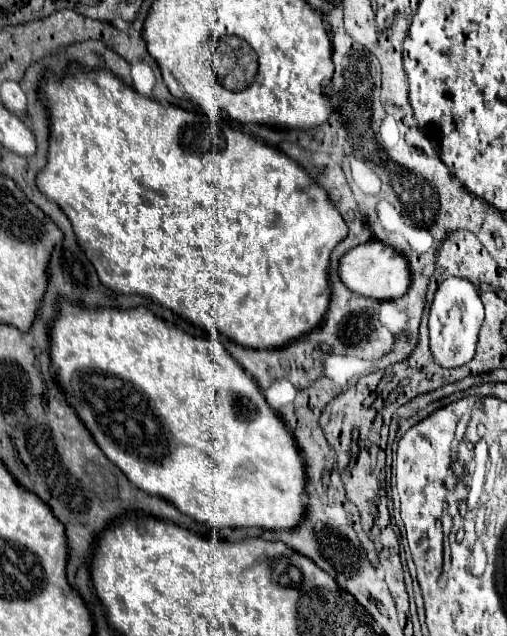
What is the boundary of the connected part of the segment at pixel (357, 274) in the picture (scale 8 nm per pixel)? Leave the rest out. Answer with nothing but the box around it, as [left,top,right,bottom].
[339,239,411,301]

